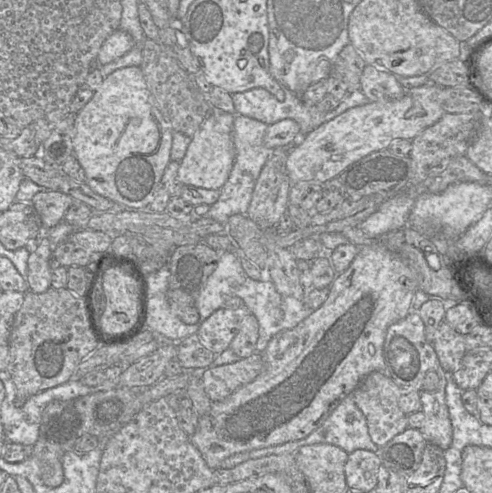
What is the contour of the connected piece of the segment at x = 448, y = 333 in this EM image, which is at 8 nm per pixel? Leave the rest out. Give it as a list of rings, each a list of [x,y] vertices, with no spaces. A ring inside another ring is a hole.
[[[446,321],[439,325],[432,346],[441,366],[449,373],[454,373],[459,368],[467,353],[464,336],[457,333]]]

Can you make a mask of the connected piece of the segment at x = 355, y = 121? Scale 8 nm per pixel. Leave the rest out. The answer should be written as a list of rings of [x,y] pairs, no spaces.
[[[437,84],[413,87],[400,99],[368,102],[323,123],[307,134],[301,145],[288,150],[286,170],[291,182],[323,185],[365,156],[387,149],[393,140],[414,139],[445,114],[440,104],[441,91]]]

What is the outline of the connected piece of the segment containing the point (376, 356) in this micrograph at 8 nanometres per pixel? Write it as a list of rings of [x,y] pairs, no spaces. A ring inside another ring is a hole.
[[[381,243],[360,246],[359,251],[350,266],[344,272],[337,274],[329,287],[326,301],[311,313],[295,328],[284,330],[276,334],[268,343],[266,349],[260,352],[263,359],[263,368],[260,374],[251,382],[239,387],[229,397],[220,402],[212,402],[210,410],[200,416],[195,433],[190,436],[191,442],[199,450],[206,464],[216,470],[226,458],[255,449],[281,445],[290,441],[306,438],[319,428],[336,406],[359,386],[362,380],[375,371],[385,373],[383,345],[388,327],[404,319],[411,312],[411,302],[415,291],[418,289],[418,280],[411,267],[399,255],[390,251]]]

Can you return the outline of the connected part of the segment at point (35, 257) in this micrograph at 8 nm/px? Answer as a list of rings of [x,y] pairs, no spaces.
[[[45,232],[36,250],[27,259],[26,283],[29,291],[40,294],[50,288],[50,257],[55,246],[51,246]]]

